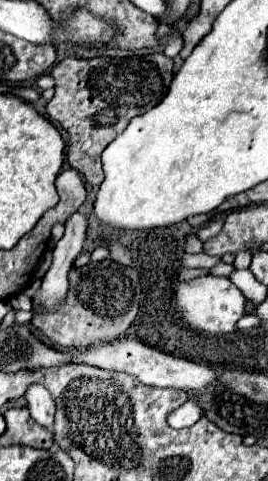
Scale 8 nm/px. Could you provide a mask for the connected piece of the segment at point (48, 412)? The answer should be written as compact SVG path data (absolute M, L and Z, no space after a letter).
M31 385L27 389L25 399L27 399L27 405L29 405L31 417L39 425L51 429L53 427L53 421L55 421L55 403L49 397L49 391L43 385Z

